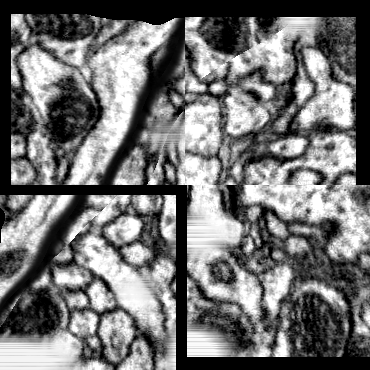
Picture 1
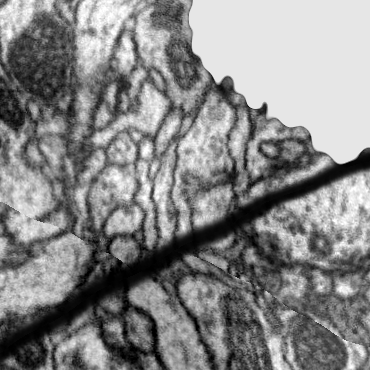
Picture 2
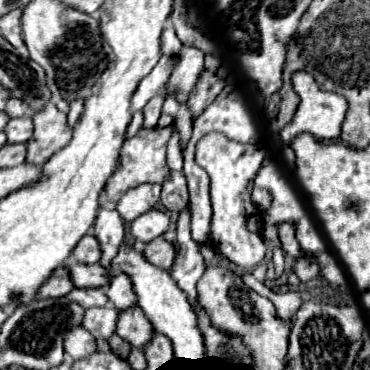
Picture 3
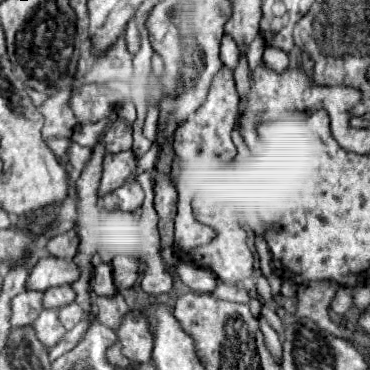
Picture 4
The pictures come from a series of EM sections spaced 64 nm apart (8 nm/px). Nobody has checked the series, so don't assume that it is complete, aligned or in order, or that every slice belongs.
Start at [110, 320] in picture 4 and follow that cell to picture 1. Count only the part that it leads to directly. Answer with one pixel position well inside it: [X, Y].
[116, 330]

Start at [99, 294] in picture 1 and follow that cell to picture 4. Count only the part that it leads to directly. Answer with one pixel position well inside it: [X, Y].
[104, 281]

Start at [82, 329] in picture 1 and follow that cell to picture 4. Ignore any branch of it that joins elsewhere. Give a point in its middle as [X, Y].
[70, 316]

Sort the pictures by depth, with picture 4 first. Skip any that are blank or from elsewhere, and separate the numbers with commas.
4, 2, 3, 1

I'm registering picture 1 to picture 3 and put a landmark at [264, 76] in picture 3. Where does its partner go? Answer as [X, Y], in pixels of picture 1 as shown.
[276, 57]

